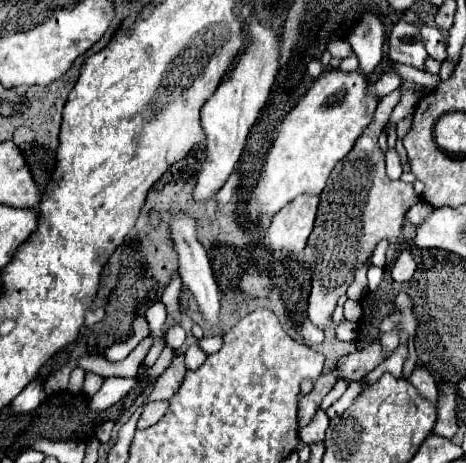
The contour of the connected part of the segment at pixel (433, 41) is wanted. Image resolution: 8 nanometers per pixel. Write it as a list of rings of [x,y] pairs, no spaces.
[[[423,26],[423,40],[425,40],[425,50],[431,58],[437,58],[437,60],[445,60],[447,58],[447,50],[445,50],[445,40],[441,36],[441,32],[437,28],[431,28],[431,26]]]

